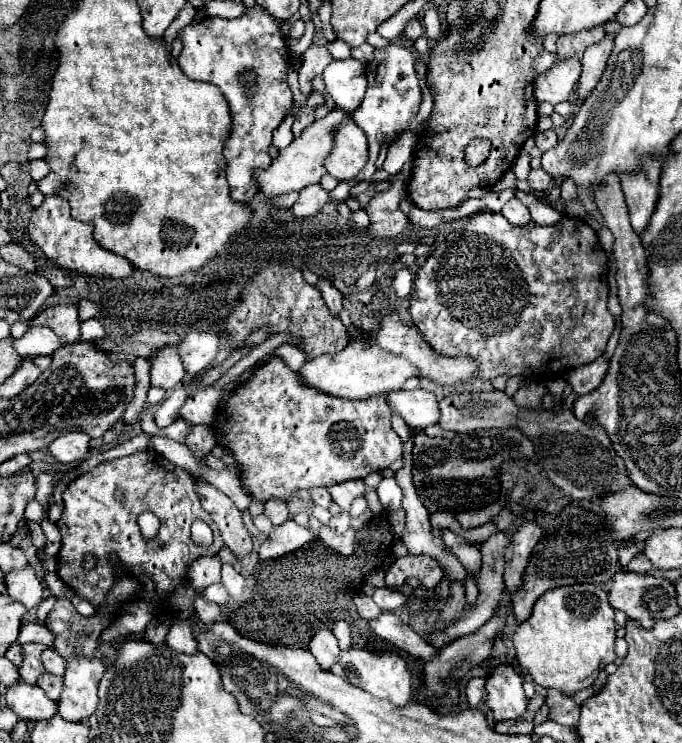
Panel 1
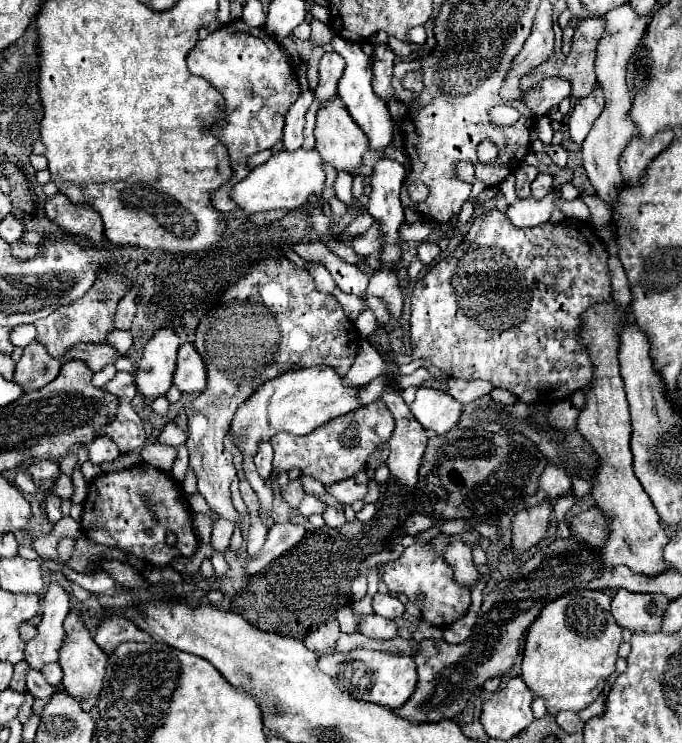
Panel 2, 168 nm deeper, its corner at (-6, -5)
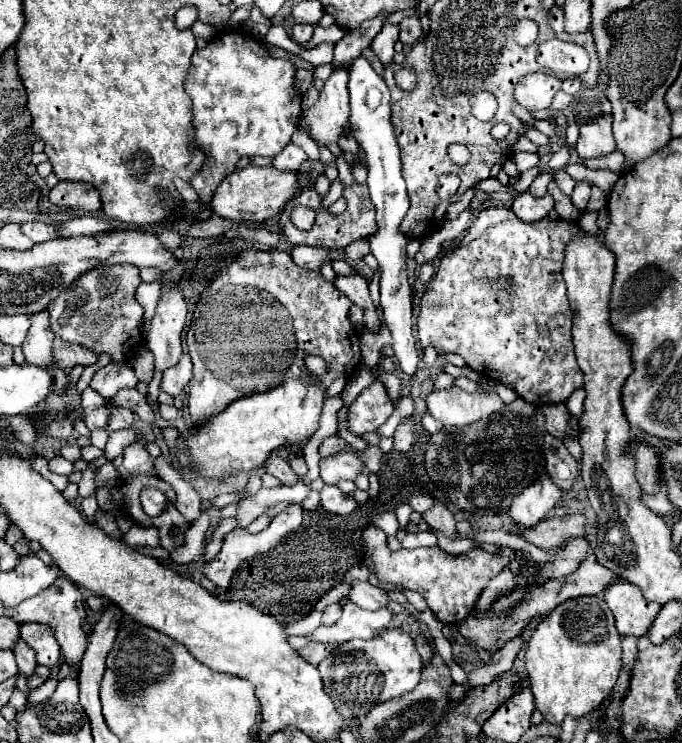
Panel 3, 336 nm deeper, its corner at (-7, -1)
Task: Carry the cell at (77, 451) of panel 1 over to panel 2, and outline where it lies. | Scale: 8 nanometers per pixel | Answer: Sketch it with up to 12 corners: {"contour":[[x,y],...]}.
{"contour":[[107,435],[85,445],[89,461],[101,465],[119,455],[117,445]]}

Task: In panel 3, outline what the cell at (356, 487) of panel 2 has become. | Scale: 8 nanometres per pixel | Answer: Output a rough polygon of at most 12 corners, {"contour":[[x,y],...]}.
{"contour":[[344,451],[320,459],[320,477],[326,485],[356,479],[362,461]]}

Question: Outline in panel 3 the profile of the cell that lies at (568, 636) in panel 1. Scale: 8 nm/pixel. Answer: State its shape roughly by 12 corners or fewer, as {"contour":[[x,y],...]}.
{"contour":[[602,597],[548,613],[526,649],[544,721],[612,693],[620,633]]}

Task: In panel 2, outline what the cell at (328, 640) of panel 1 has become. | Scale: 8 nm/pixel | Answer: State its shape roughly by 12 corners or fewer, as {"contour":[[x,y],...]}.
{"contour":[[329,621],[303,643],[317,655],[333,653],[339,623]]}

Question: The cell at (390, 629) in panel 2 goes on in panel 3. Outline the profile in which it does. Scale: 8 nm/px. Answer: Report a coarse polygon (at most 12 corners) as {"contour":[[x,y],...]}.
{"contour":[[352,601],[330,627],[320,625],[306,637],[340,645],[372,639],[388,627],[388,609],[366,611]]}

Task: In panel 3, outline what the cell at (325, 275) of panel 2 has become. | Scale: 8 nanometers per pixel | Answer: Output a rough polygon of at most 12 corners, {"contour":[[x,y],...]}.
{"contour":[[292,247],[292,259],[310,271],[330,261],[328,249]]}

